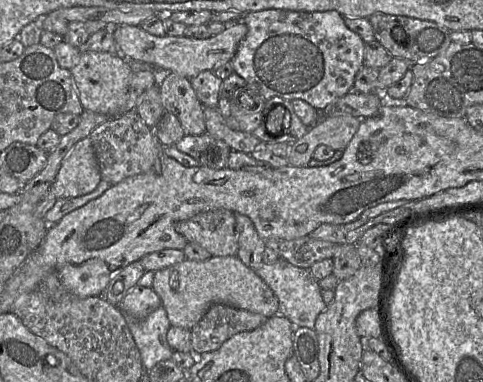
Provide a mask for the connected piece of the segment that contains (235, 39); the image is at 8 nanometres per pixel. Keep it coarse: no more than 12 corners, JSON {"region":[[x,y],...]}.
{"region":[[118,25],[119,54],[192,79],[231,62],[248,28],[207,39]]}

